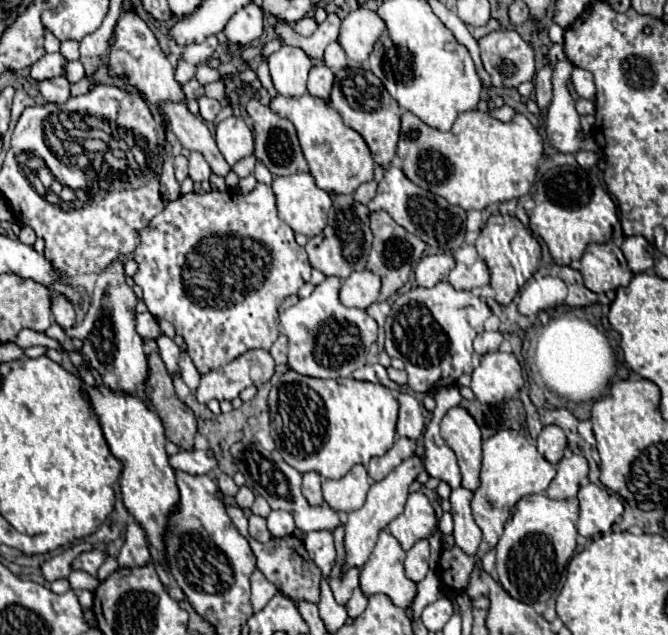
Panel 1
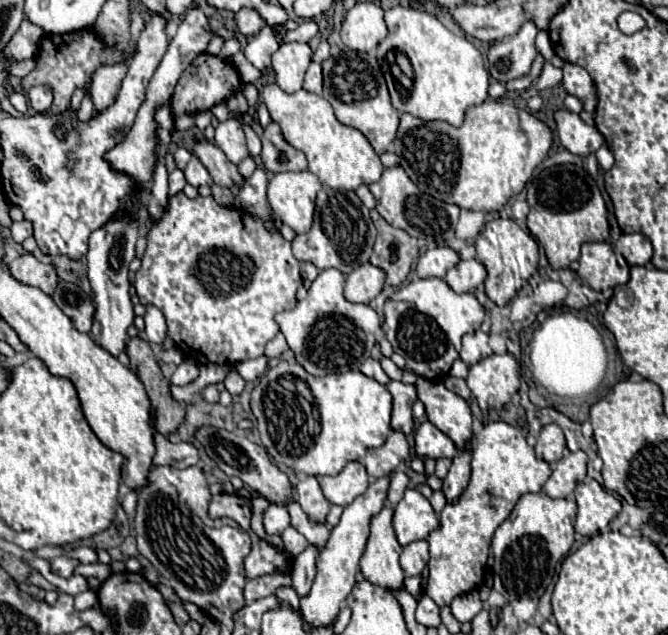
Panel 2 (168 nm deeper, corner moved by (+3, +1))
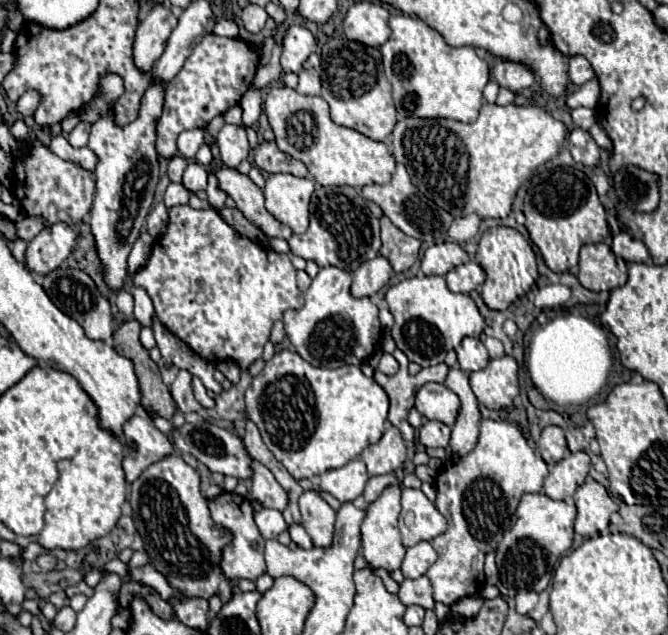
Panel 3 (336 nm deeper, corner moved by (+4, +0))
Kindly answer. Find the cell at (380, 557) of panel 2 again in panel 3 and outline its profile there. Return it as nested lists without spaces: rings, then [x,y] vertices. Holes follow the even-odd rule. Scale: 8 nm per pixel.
[[[400,486],[386,488],[376,502],[372,502],[366,510],[366,518],[362,522],[362,556],[366,558],[372,570],[384,568],[386,572],[394,572],[400,568],[406,548],[402,546],[400,530],[398,530],[398,514],[400,514]]]

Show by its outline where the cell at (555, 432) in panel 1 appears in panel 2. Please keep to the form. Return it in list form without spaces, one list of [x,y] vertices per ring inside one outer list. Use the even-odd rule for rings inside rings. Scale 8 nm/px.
[[[555,423],[545,425],[545,427],[541,429],[539,443],[543,445],[543,459],[545,459],[549,465],[557,463],[557,461],[563,457],[565,435],[563,435],[563,431],[561,431],[559,425],[555,425]]]

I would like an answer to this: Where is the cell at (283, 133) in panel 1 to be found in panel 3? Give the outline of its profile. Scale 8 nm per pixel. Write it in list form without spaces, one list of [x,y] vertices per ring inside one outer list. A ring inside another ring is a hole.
[[[274,140],[270,142],[260,142],[254,150],[254,162],[260,170],[266,170],[270,174],[276,174],[276,172],[288,172],[292,176],[308,176],[308,170],[306,166],[300,162],[300,160],[294,160],[292,156],[284,154],[276,144]]]

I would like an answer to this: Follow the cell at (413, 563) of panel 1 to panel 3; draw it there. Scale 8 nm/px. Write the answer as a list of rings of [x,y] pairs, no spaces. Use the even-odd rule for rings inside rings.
[[[418,542],[416,546],[410,546],[406,550],[400,570],[404,578],[420,578],[434,562],[436,562],[436,552],[430,546],[430,542]]]

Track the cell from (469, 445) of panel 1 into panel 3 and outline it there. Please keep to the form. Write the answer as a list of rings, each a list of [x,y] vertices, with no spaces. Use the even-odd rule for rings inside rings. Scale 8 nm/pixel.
[[[428,382],[416,394],[416,410],[428,420],[452,426],[452,422],[456,422],[456,414],[460,412],[460,398],[456,398],[456,394],[452,394],[452,390],[444,384]]]

